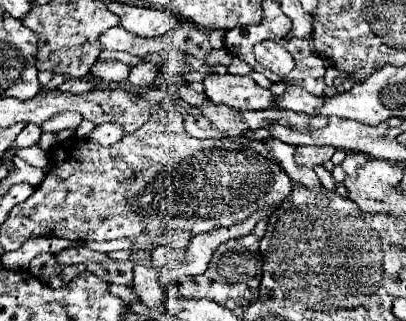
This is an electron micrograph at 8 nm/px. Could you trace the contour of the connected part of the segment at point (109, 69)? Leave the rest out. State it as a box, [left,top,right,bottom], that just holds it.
[91,60,129,82]

